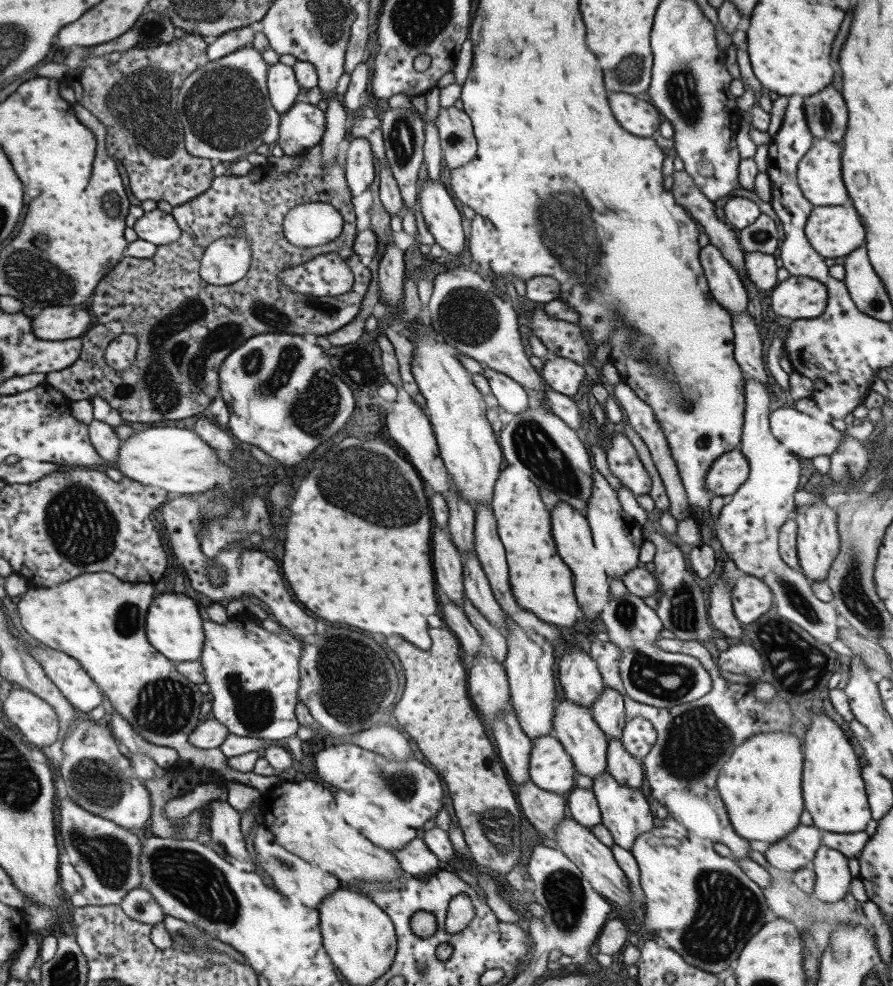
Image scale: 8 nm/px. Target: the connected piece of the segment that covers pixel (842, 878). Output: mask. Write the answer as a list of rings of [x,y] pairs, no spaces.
[[[821,845],[809,867],[815,872],[812,895],[818,900],[838,902],[848,894],[853,877],[849,871],[847,856],[839,850]]]

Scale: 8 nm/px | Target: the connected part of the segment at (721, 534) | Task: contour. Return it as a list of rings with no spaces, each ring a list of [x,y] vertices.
[[[745,378],[745,411],[744,411],[744,424],[741,434],[741,445],[739,446],[740,452],[746,457],[749,462],[749,475],[741,484],[737,491],[730,495],[728,504],[722,507],[720,516],[718,517],[718,525],[714,525],[714,537],[719,541],[719,548],[725,552],[725,556],[729,558],[736,568],[745,572],[750,576],[755,576],[764,581],[768,585],[773,596],[773,602],[776,604],[776,612],[780,616],[790,620],[807,630],[814,638],[821,640],[824,644],[829,645],[837,639],[837,631],[839,628],[836,626],[837,612],[834,612],[834,605],[824,604],[812,593],[810,584],[806,581],[806,577],[794,570],[789,564],[782,560],[779,553],[779,530],[780,527],[790,518],[790,514],[796,511],[794,504],[794,492],[798,490],[800,484],[800,462],[799,457],[787,449],[783,449],[780,440],[778,440],[770,430],[769,427],[769,414],[771,411],[768,409],[770,406],[770,393],[765,386],[758,382],[756,379]]]

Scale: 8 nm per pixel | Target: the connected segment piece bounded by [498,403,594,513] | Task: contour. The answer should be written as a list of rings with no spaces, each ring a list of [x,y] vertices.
[[[530,404],[529,409],[515,415],[503,428],[498,438],[503,460],[516,466],[520,462],[528,468],[528,476],[540,488],[556,496],[582,513],[592,492],[593,466],[590,454],[573,428],[542,405]]]

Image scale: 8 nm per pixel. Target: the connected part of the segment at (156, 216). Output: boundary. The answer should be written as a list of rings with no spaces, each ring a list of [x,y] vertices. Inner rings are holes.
[[[155,209],[146,212],[133,226],[138,239],[146,240],[156,247],[163,247],[180,239],[179,224],[171,214]]]

